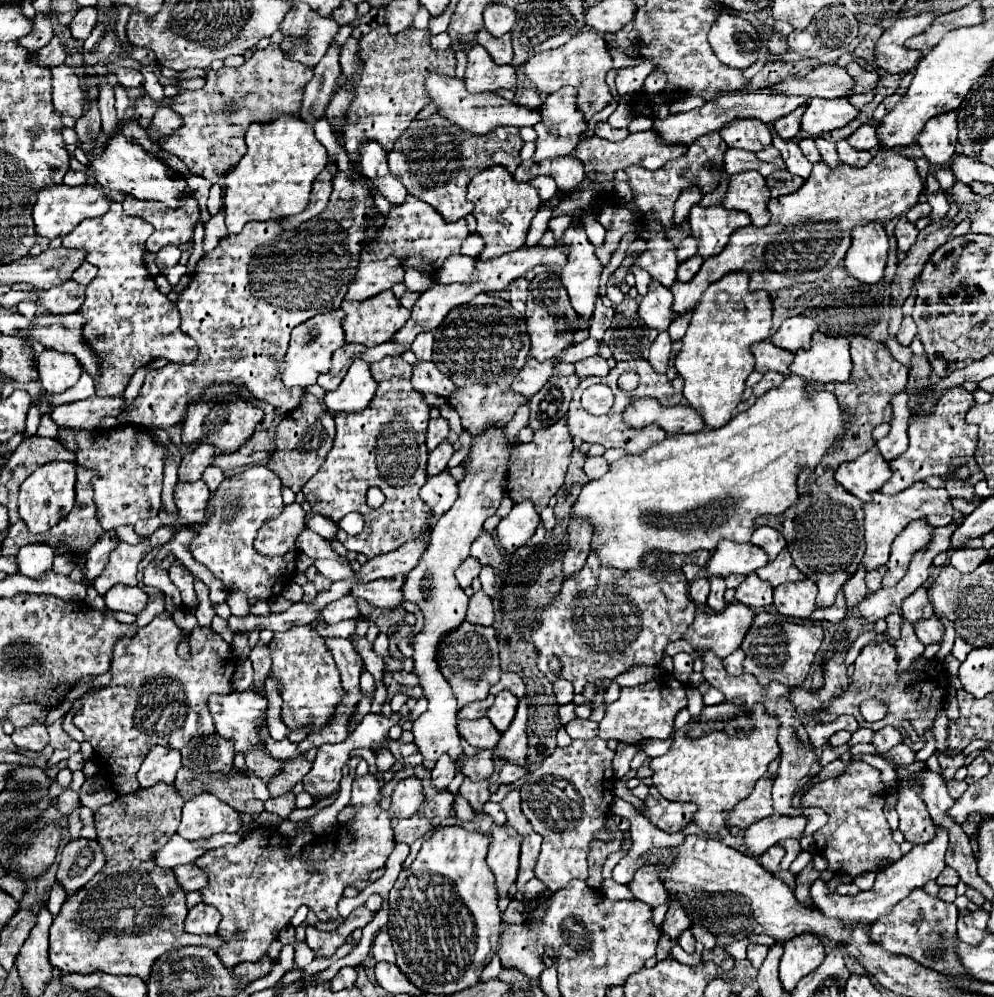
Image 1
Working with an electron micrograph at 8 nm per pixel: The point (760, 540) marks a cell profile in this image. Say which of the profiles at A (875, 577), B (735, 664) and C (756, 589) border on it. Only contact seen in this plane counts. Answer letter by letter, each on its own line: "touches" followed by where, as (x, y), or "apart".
A: apart
B: apart
C: apart

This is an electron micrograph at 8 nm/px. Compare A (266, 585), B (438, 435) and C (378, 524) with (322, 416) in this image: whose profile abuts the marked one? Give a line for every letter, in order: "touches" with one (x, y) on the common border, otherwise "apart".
A: touches (275, 476)
B: apart
C: touches (325, 456)

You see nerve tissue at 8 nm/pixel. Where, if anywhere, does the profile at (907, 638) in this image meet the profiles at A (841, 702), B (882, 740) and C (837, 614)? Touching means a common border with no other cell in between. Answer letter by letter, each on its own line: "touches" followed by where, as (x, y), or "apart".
A: touches (898, 660)
B: apart
C: apart

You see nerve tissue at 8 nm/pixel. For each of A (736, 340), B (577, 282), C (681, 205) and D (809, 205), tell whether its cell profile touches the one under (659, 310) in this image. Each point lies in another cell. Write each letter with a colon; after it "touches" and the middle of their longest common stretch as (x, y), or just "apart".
A: apart
B: apart
C: apart
D: touches (672, 302)

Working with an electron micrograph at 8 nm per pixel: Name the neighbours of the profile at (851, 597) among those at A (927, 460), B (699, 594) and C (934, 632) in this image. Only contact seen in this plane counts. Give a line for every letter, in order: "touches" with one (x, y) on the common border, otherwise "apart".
A: apart
B: apart
C: apart

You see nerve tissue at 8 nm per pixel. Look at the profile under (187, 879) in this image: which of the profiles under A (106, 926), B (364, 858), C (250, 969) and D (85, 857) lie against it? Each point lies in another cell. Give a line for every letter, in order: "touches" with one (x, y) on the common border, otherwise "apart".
A: touches (178, 883)
B: touches (202, 872)
C: apart
D: apart

